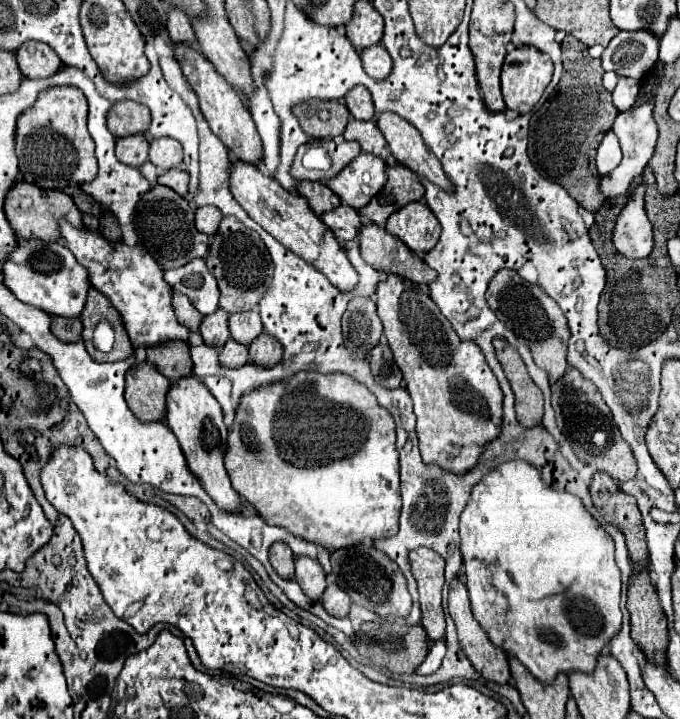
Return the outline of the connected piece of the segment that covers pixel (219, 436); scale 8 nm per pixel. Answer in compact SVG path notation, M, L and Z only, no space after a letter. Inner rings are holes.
M193 375L171 383L167 391L167 425L175 433L189 463L189 469L197 475L203 487L207 487L207 493L213 497L213 501L223 511L239 511L241 509L239 495L231 487L229 475L223 465L223 455L227 449L227 427L223 423L221 405L209 393L209 389Z

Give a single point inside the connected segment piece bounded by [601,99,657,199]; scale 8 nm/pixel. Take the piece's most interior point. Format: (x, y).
(636, 129)

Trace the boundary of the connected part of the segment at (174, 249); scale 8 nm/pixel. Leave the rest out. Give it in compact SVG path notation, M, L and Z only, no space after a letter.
M155 185L137 203L135 231L137 231L141 245L153 255L153 259L165 271L185 265L195 257L205 257L207 249L209 249L209 237L195 229L193 209L191 209L189 201L185 197L177 195L173 189L163 187L163 185Z

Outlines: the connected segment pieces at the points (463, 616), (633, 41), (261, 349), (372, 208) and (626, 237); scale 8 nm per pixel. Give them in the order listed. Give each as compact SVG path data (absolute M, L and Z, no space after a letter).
M461 577L453 579L451 585L449 585L449 599L447 599L447 611L451 615L451 619L455 621L455 627L457 627L457 633L459 633L459 643L461 643L461 649L465 651L467 659L473 663L473 667L489 681L495 681L499 685L505 685L509 683L511 675L509 675L509 663L507 663L507 653L499 647L495 647L487 633L483 631L483 627L479 625L479 621L473 617L473 611L471 611L471 605L469 605L469 593L467 593L467 587L463 583Z
M621 31L617 37L611 39L609 47L603 51L601 65L605 71L615 71L617 75L623 77L641 79L651 71L657 57L659 57L659 41L649 31Z
M261 333L251 345L249 345L249 357L253 359L255 365L261 365L261 367L273 367L281 361L281 355L283 355L283 345L267 335L267 333Z
M397 163L393 167L387 167L387 181L383 189L365 207L359 209L359 215L375 225L385 225L391 213L399 211L411 201L423 199L423 195L425 189L421 185L421 179L411 169Z
M639 183L633 189L625 207L621 209L617 227L613 229L615 249L629 259L647 257L653 249L653 229L645 213L645 189L645 183Z

